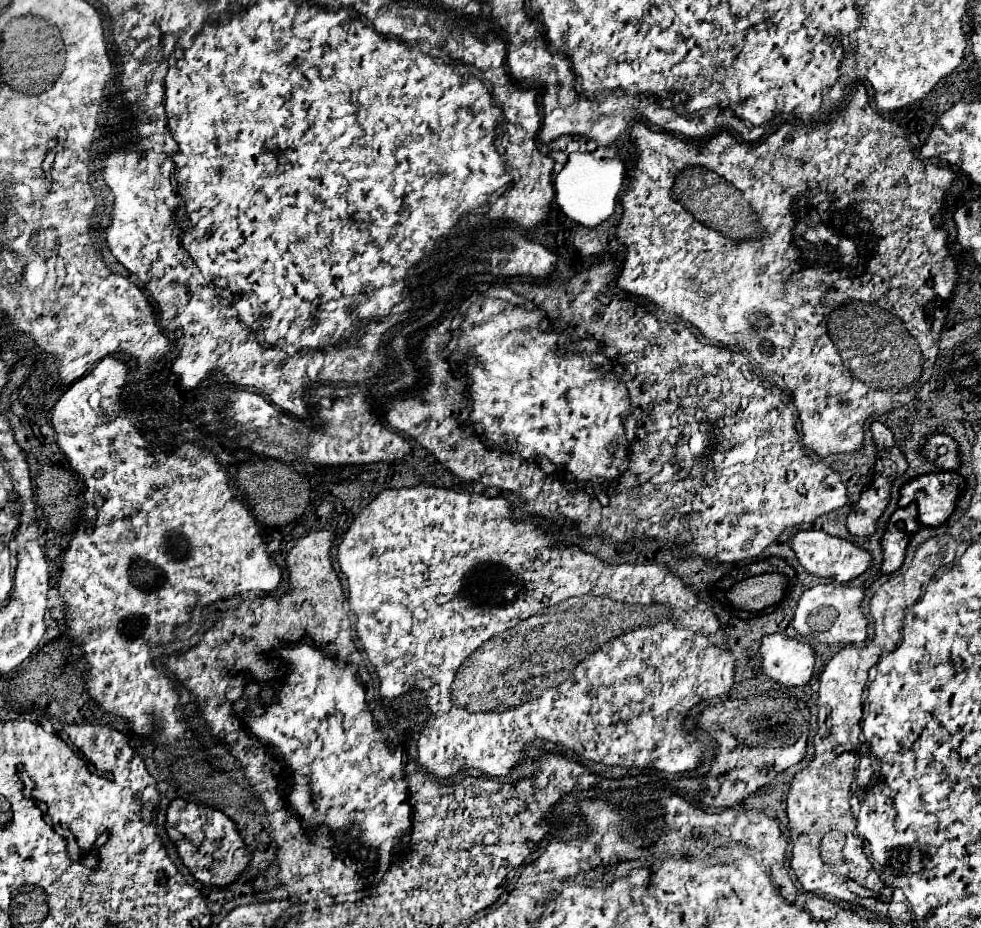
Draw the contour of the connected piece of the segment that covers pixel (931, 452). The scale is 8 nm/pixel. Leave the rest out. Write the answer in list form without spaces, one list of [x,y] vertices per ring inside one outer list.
[[[930,435],[924,455],[940,469],[956,471],[960,467],[960,445],[950,435]]]

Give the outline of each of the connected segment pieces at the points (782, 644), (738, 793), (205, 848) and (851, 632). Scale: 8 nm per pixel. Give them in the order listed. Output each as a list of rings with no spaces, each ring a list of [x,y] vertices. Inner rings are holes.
[[[766,635],[760,645],[764,673],[786,685],[800,687],[810,683],[814,673],[814,649],[808,643],[786,635]]]
[[[758,695],[750,701],[726,701],[708,707],[700,717],[698,725],[711,733],[718,750],[712,761],[708,777],[698,779],[678,779],[682,791],[692,795],[698,803],[708,807],[734,807],[748,795],[768,785],[778,773],[792,765],[798,765],[806,755],[806,745],[810,737],[810,711],[802,699],[782,697],[782,695]],[[732,733],[739,742],[730,750]]]
[[[184,799],[172,801],[172,805],[168,807],[166,831],[168,837],[176,843],[182,863],[194,873],[200,883],[210,883],[218,887],[232,885],[248,869],[248,863],[252,859],[252,853],[240,839],[236,823],[224,813],[210,807],[188,803]]]
[[[822,583],[804,591],[798,601],[794,615],[794,629],[808,639],[810,643],[828,643],[828,645],[852,645],[868,639],[868,619],[862,613],[864,589],[840,585],[840,583]]]

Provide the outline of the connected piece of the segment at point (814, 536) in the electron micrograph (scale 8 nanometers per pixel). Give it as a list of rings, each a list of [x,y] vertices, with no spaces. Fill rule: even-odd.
[[[814,529],[812,531],[800,531],[800,533],[792,535],[790,547],[798,555],[800,565],[806,571],[810,571],[812,575],[818,575],[818,577],[838,579],[840,583],[848,583],[848,581],[856,579],[858,575],[868,571],[872,565],[872,555],[866,549],[860,549],[852,541],[846,541],[846,539],[840,539],[840,537],[822,533],[822,531],[814,531]]]

